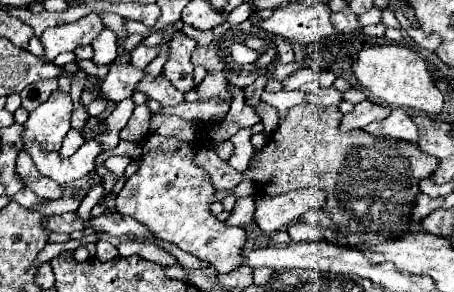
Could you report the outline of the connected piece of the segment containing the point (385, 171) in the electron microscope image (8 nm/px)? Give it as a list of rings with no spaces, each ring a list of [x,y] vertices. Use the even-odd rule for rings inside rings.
[[[302,103],[296,107],[292,107],[288,111],[286,119],[270,135],[268,145],[254,153],[252,163],[256,163],[256,167],[244,171],[244,173],[248,173],[248,179],[252,179],[256,183],[258,191],[268,193],[268,195],[282,195],[282,193],[288,193],[294,189],[318,187],[318,189],[326,191],[328,203],[322,211],[306,213],[304,223],[320,225],[324,229],[334,229],[334,231],[348,229],[348,233],[356,233],[370,243],[382,243],[386,239],[390,241],[390,239],[398,239],[400,235],[404,235],[412,225],[410,211],[412,211],[416,195],[420,193],[418,183],[436,169],[438,159],[422,153],[414,143],[400,145],[400,141],[382,139],[382,137],[378,139],[364,131],[340,133],[338,123],[340,123],[342,113],[338,111],[338,107],[322,107],[322,105],[310,105],[310,103]],[[362,161],[372,165],[372,183],[362,183]],[[386,183],[410,183],[410,185],[388,187]]]

